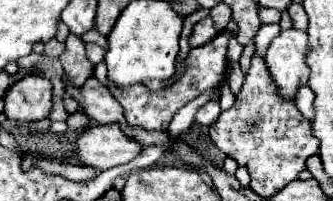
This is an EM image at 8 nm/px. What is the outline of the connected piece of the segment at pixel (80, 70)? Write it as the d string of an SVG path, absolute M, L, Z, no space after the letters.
M80 37L66 39L66 51L60 55L60 63L64 67L66 85L81 87L94 71L94 65L84 53L84 41Z

